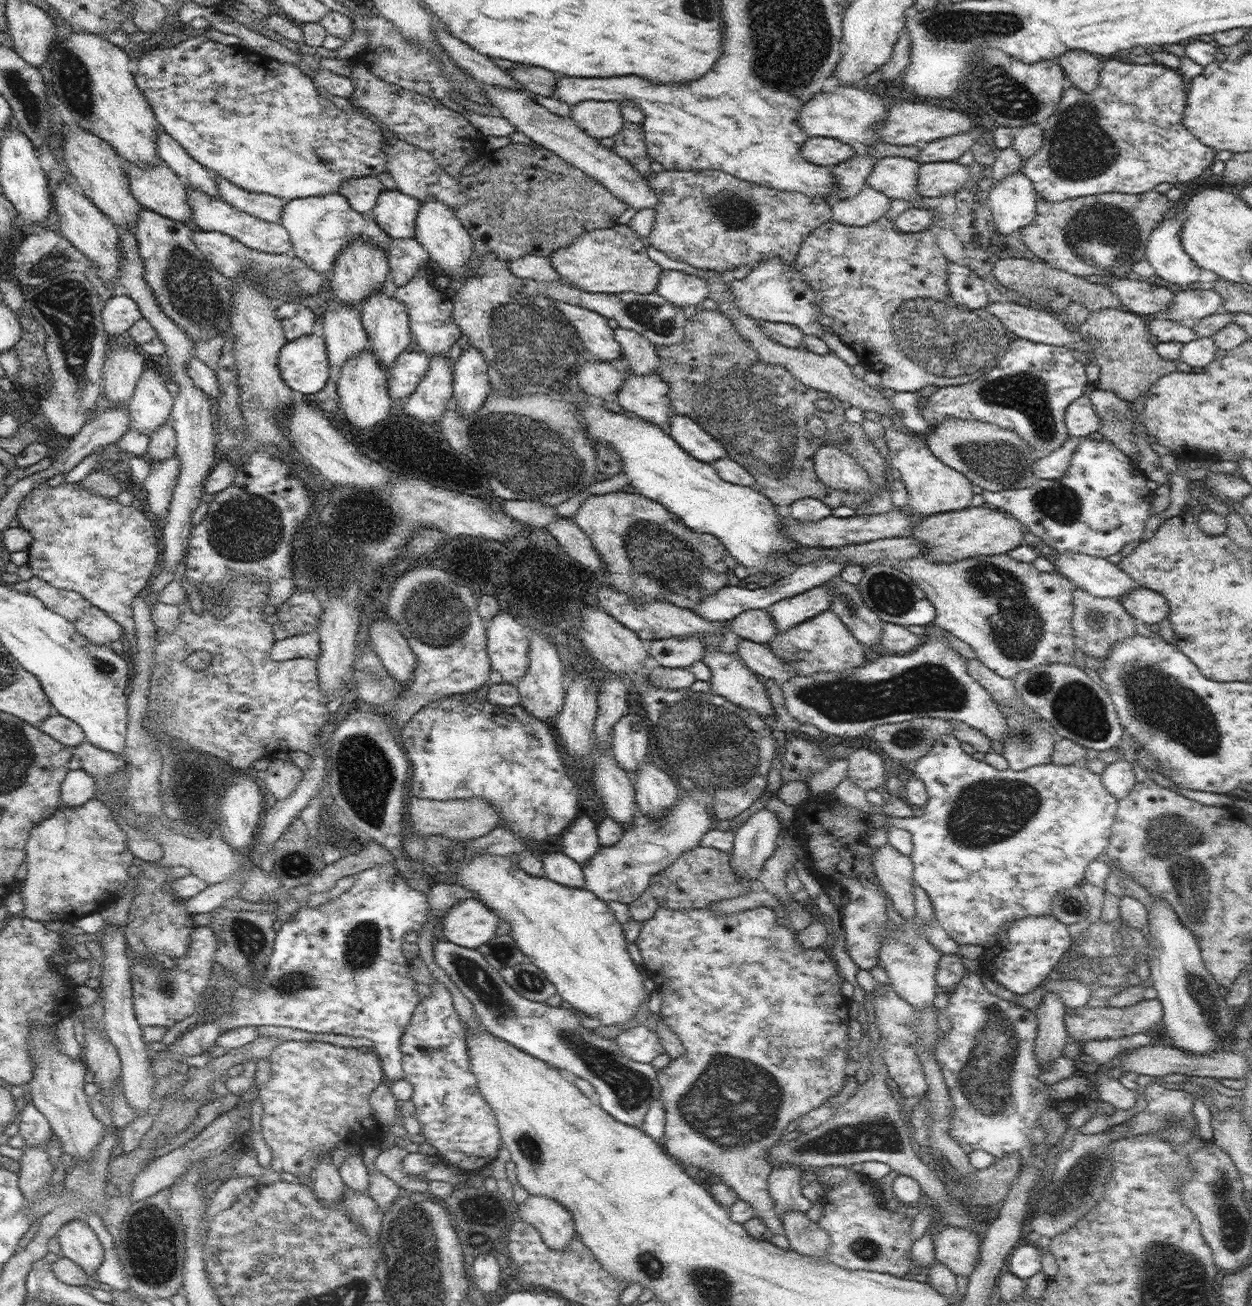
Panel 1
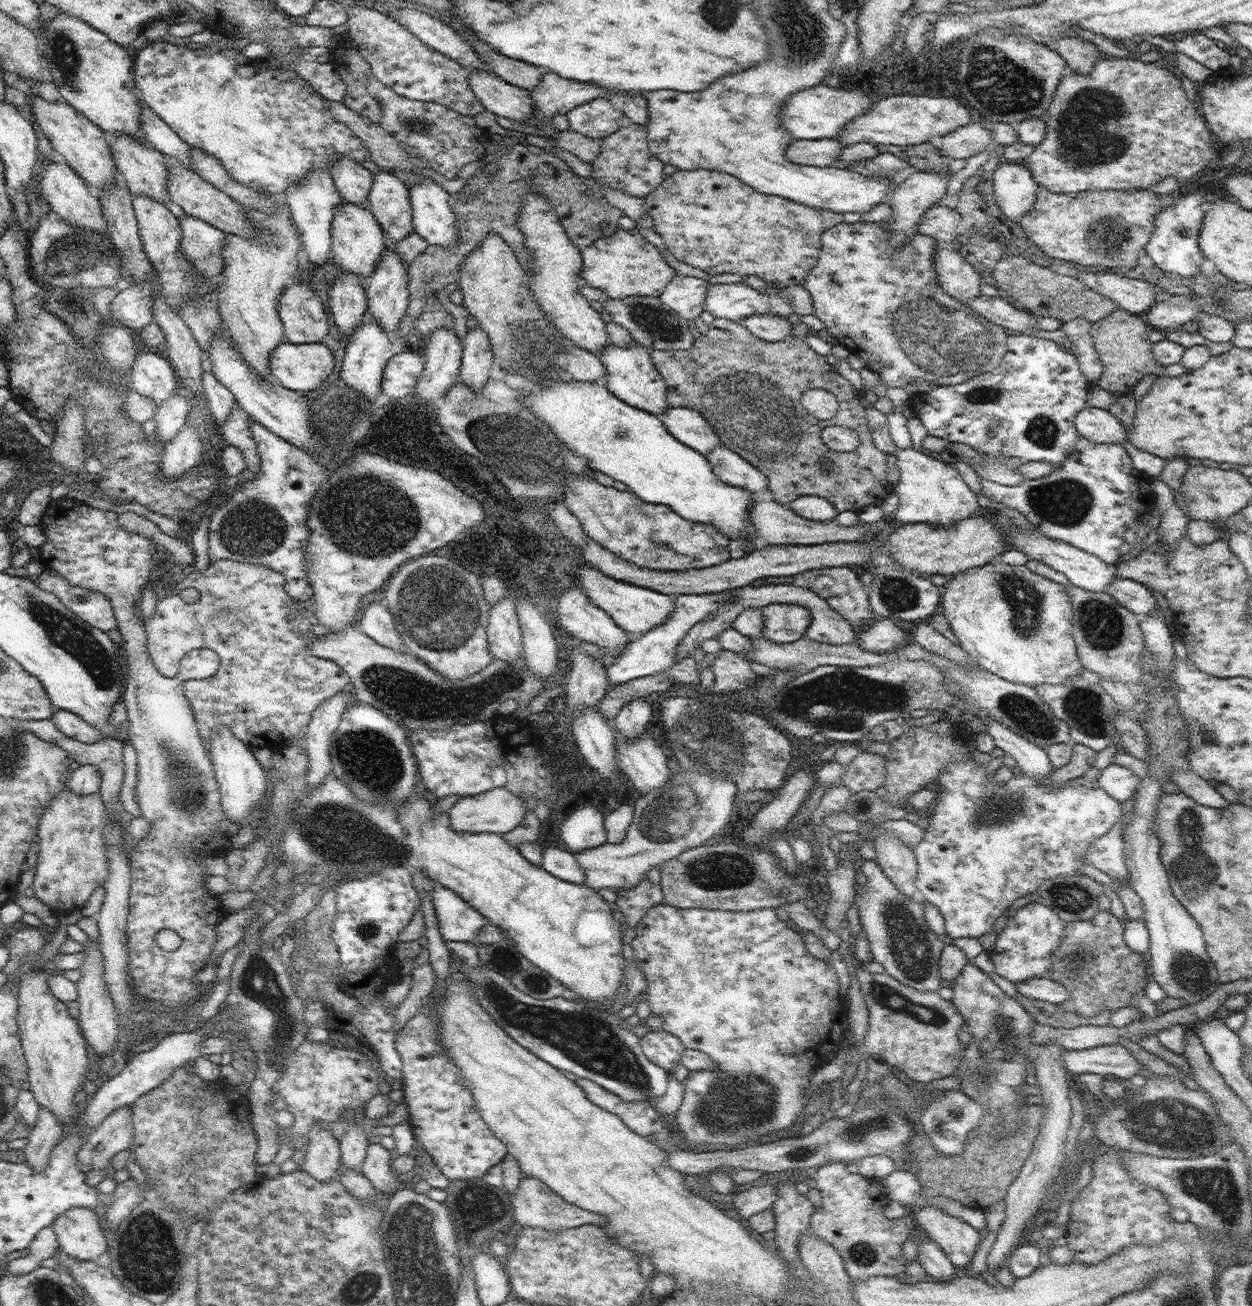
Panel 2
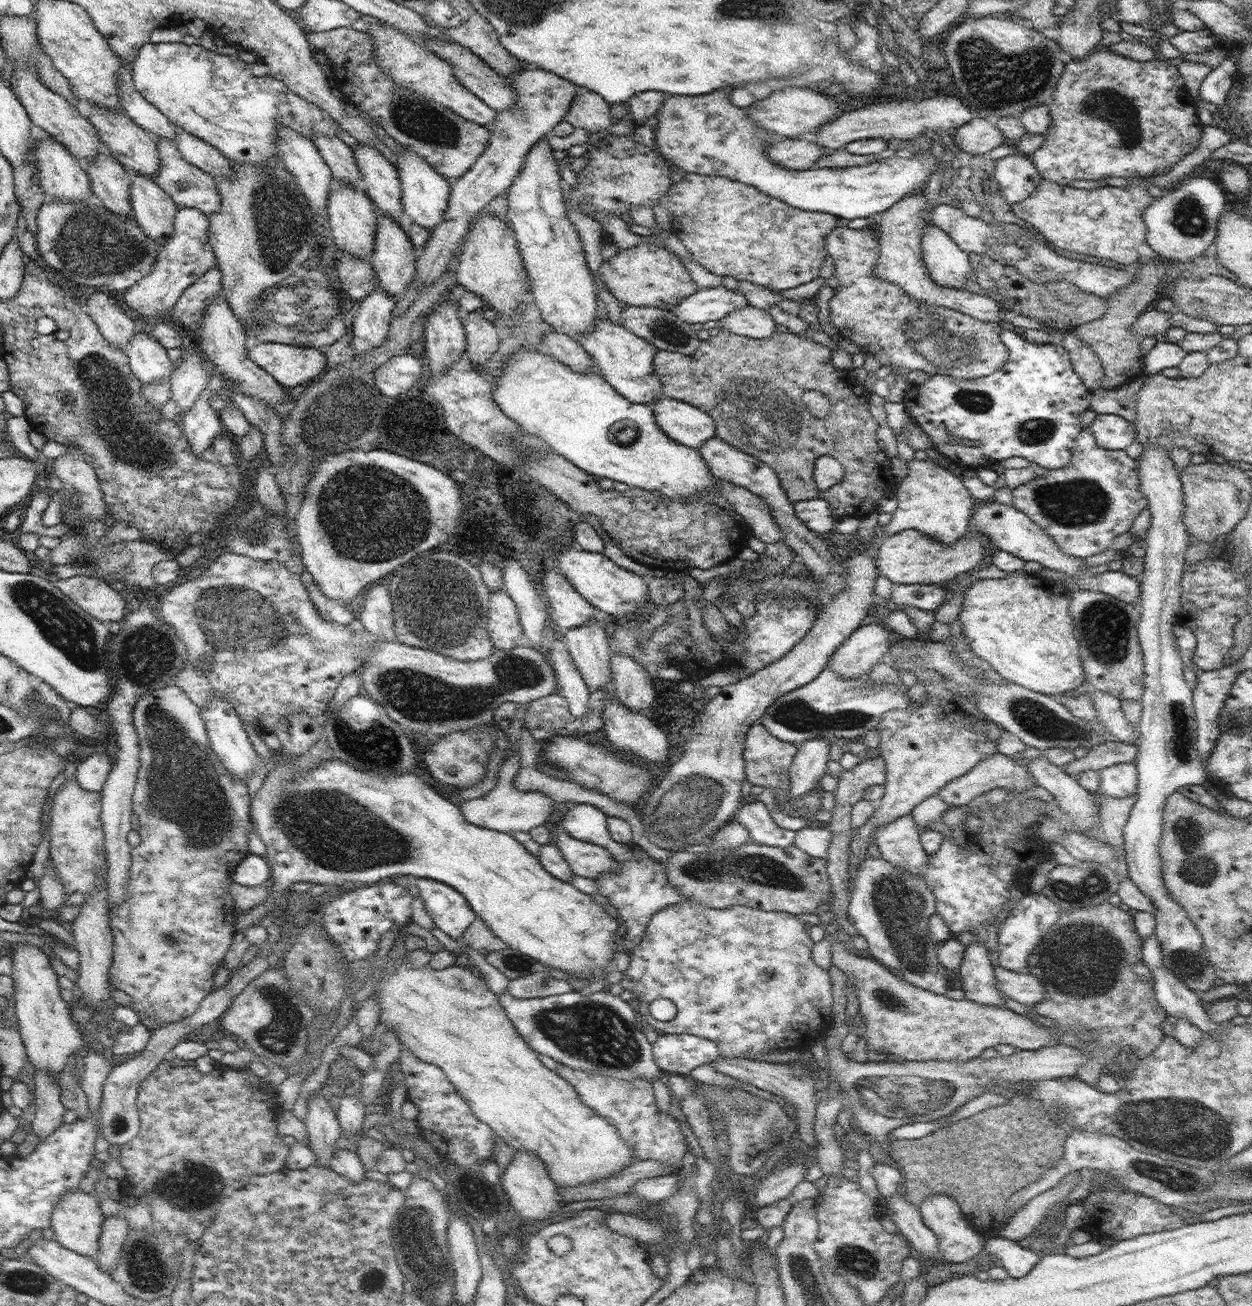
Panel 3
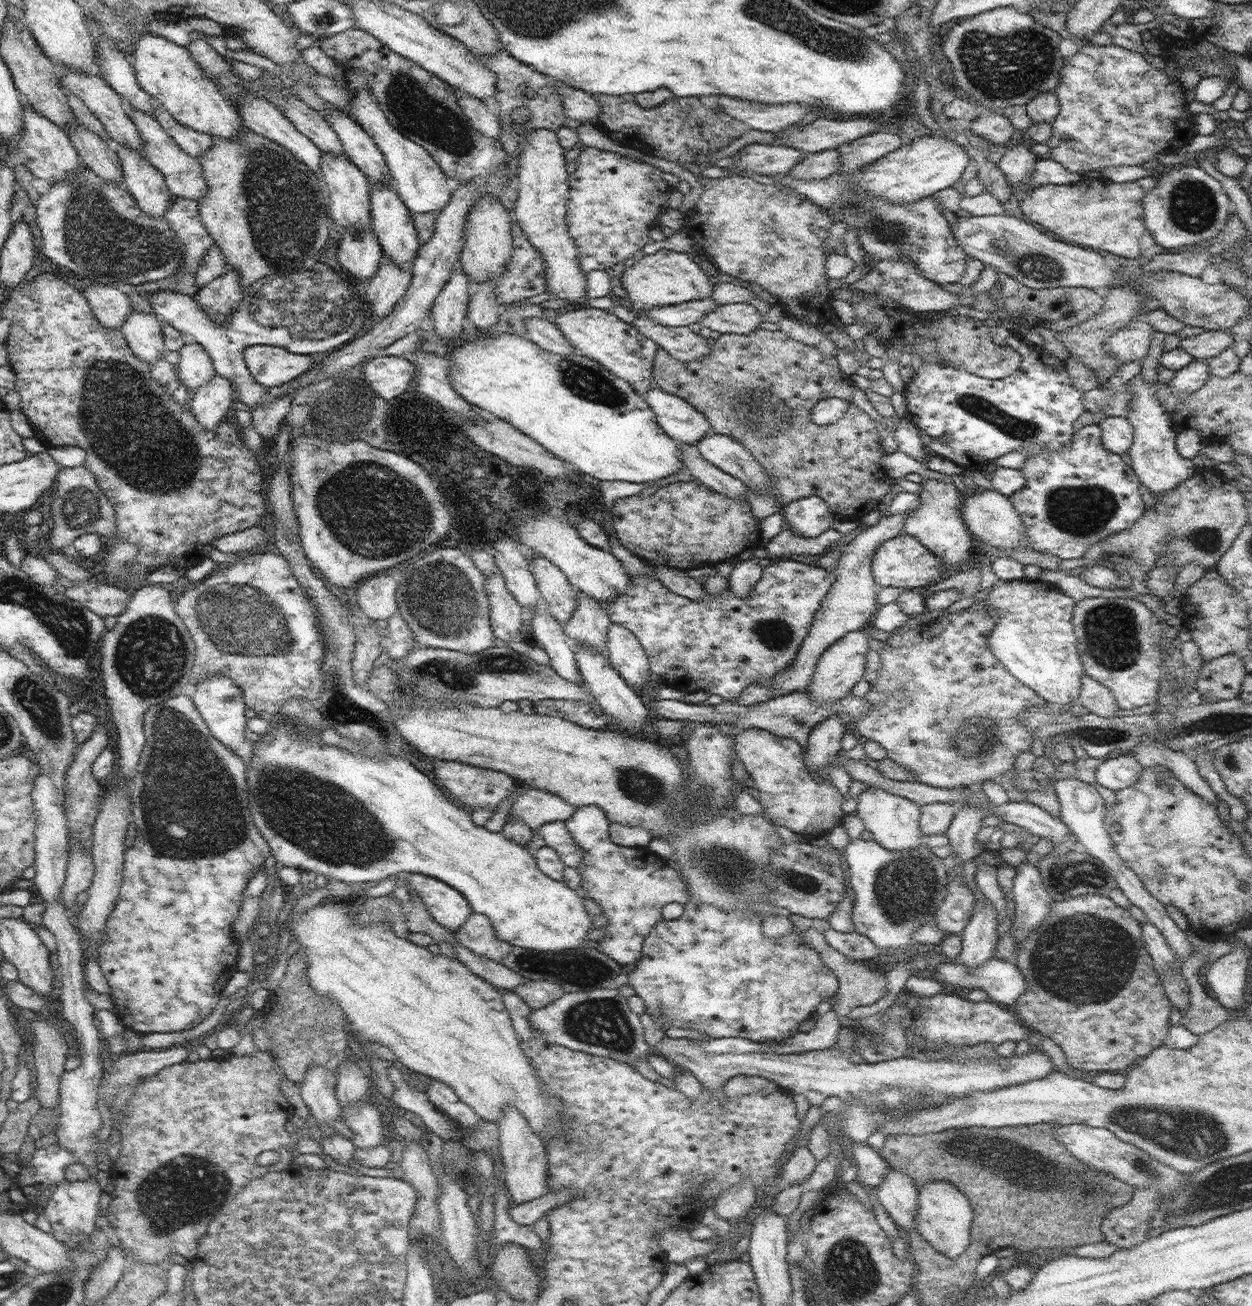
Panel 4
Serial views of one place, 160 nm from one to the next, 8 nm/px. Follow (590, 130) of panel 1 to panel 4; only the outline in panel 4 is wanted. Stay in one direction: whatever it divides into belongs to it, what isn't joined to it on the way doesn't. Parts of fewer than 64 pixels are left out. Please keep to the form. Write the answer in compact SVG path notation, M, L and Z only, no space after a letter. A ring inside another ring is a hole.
M558 83L556 87L566 119L596 123L601 106L590 93L568 84Z

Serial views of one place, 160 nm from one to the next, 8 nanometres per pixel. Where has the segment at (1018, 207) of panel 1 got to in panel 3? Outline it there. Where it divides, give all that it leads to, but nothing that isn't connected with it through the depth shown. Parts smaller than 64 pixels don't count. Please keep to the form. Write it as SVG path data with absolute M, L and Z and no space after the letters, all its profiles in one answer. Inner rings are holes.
M1012 155L1000 158L995 165L995 180L1010 206L1030 196L1042 180L1030 157Z

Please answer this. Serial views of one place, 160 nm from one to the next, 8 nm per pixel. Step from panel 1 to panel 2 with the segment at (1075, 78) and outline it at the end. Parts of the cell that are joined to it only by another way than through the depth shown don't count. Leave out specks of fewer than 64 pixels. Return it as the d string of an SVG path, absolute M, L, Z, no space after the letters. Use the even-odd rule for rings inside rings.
M1078 35L1060 37L1053 47L1067 62L1068 69L1085 75L1091 73L1100 54L1096 45Z

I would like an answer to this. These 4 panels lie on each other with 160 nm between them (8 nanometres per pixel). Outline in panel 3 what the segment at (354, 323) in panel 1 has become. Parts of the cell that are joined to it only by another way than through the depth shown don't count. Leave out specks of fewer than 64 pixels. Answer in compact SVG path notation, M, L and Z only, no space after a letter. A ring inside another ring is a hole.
M343 252L335 266L338 277L342 281L341 291L343 295L356 302L379 289L380 280L376 278L376 272L374 272L369 259L355 257L353 254Z

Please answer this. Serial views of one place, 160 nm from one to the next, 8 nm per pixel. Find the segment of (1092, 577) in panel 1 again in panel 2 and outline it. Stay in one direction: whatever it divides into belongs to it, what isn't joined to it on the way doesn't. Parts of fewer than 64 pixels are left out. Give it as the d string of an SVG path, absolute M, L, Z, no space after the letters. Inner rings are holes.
M1020 529L1012 530L1008 536L1008 544L1011 548L1018 549L1020 552L1027 554L1031 560L1039 560L1044 564L1048 564L1065 574L1070 584L1083 588L1092 592L1104 592L1108 585L1114 580L1116 576L1113 572L1112 565L1100 560L1097 556L1088 554L1071 544L1064 541L1052 540L1045 534L1042 534L1036 529Z

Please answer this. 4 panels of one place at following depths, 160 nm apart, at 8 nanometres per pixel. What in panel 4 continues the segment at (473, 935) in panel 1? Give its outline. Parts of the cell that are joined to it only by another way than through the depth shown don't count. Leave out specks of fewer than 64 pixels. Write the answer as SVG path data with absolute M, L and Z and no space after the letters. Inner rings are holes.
M409 873L405 876L436 922L456 932L468 920L472 910L461 892L427 874Z

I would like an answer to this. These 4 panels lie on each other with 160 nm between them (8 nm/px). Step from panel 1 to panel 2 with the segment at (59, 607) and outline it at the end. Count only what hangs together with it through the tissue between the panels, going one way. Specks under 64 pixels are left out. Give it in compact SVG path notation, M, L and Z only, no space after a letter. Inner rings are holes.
M40 573L34 578L39 587L45 591L56 593L56 596L59 596L59 599L76 616L80 616L90 626L106 633L118 629L113 606L104 593L89 592L84 587L71 585L58 574Z

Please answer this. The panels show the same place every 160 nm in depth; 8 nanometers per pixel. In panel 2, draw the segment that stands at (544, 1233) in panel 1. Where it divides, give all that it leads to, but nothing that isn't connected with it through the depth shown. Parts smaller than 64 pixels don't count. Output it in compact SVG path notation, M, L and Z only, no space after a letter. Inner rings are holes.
M525 1176L520 1179L517 1192L511 1199L514 1208L514 1218L522 1226L542 1228L546 1232L558 1232L563 1228L574 1228L583 1224L605 1224L607 1220L599 1214L581 1209L579 1206L566 1202L559 1194L556 1194L548 1185L544 1185L538 1178Z

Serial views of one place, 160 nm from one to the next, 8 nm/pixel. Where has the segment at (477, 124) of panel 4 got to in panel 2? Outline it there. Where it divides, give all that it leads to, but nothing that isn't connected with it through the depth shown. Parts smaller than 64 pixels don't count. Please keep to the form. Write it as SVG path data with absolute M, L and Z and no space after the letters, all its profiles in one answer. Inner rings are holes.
M357 5L345 9L349 14L347 32L380 82L412 101L437 102L466 116L474 117L485 110L470 88L470 72L458 61L434 50L403 24L372 7Z

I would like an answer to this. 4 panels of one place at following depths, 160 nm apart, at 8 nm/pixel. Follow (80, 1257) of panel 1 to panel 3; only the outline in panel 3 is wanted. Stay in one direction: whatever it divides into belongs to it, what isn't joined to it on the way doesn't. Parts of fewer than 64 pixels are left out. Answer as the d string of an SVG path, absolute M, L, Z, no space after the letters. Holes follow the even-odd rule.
M76 1189L65 1192L54 1205L51 1214L51 1227L55 1240L60 1242L61 1246L82 1256L96 1258L98 1248L100 1248L101 1224L104 1219L105 1216L97 1196L93 1192L86 1193L82 1189Z

